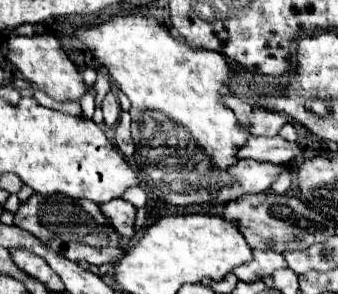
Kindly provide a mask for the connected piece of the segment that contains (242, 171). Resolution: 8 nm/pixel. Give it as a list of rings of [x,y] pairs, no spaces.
[[[241,159],[235,167],[231,167],[231,175],[235,175],[235,183],[231,187],[223,187],[219,191],[219,199],[215,203],[233,201],[245,193],[265,193],[279,179],[281,173],[291,173],[289,165],[261,163],[255,159]]]

